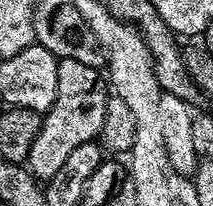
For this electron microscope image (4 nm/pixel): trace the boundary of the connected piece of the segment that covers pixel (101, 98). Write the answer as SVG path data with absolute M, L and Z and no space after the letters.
M59 60L56 100L50 110L43 112L38 137L34 137L34 145L30 145L28 154L26 167L33 179L46 181L54 177L54 173L58 173L58 168L66 162L66 157L70 157L71 151L78 149L78 145L93 142L99 136L109 98L109 88L97 68L82 65L82 61Z

